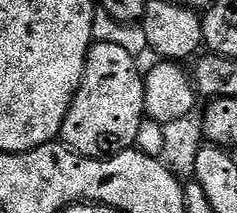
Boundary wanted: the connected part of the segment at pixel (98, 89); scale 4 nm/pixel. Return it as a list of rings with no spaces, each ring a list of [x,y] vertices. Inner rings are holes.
[[[92,42],[87,54],[87,64],[79,92],[71,102],[69,113],[63,122],[61,142],[70,151],[84,155],[86,159],[109,159],[123,151],[132,150],[137,141],[137,129],[141,129],[145,118],[145,78],[144,72],[139,72],[137,59],[129,55],[128,50],[118,45]]]

